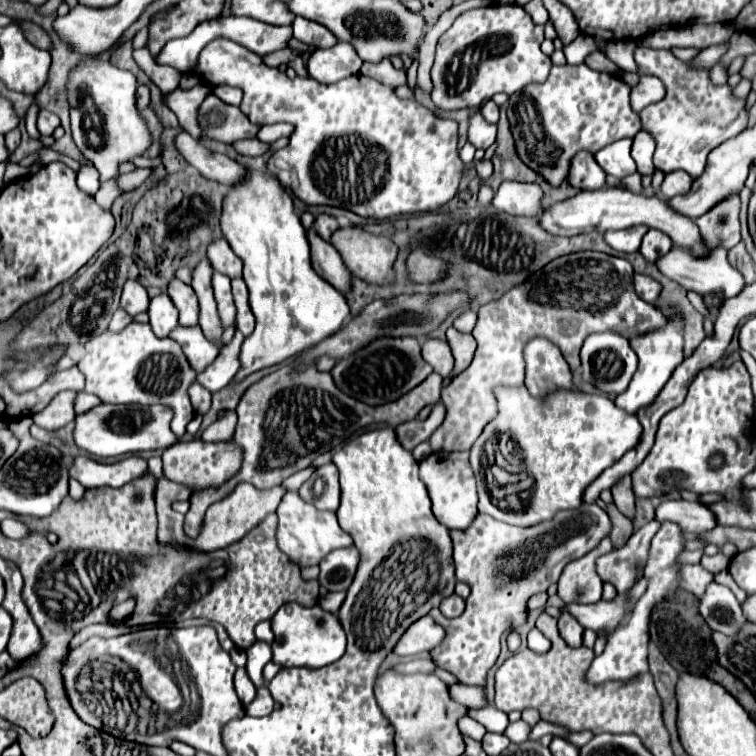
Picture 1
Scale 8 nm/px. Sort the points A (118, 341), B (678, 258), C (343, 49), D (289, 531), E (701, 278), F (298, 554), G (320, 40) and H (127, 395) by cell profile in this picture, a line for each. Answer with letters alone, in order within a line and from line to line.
A H
B E
C
D F
G

